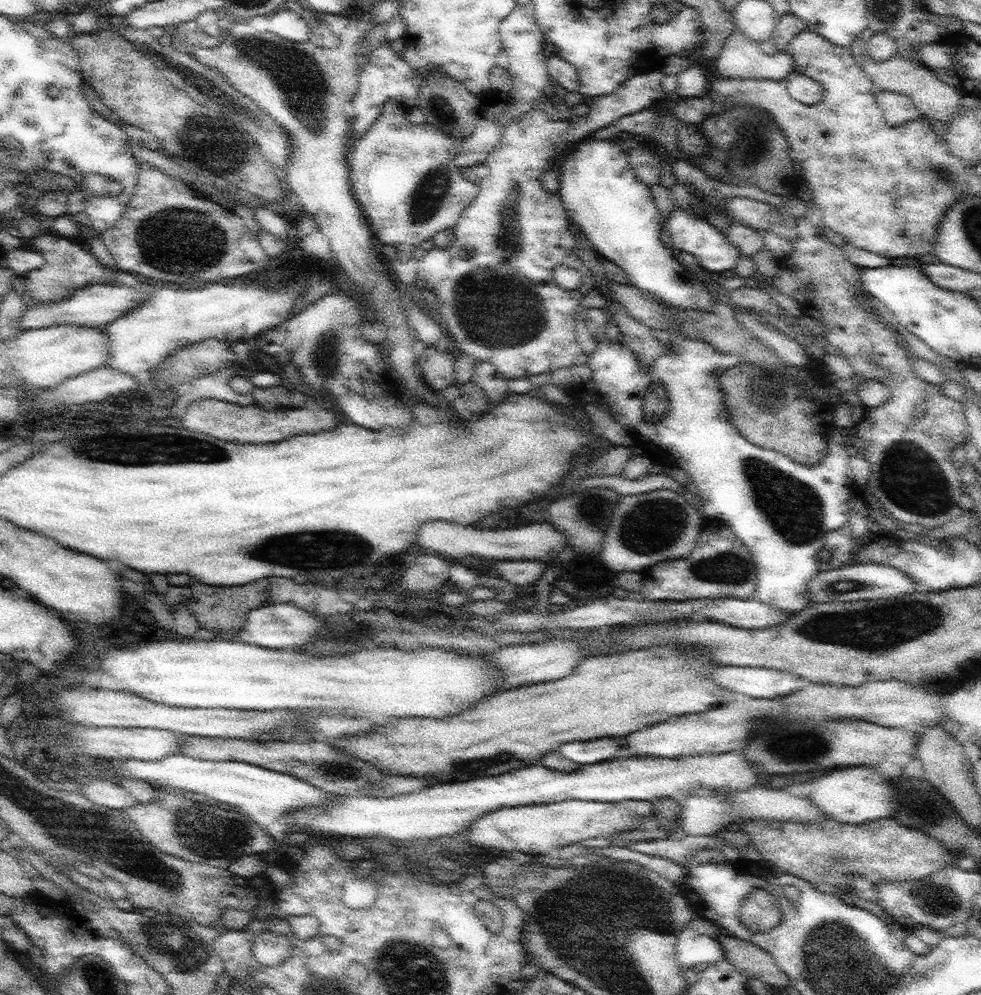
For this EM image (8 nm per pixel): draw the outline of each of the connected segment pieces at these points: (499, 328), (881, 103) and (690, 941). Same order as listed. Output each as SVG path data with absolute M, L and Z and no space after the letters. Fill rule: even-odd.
M660 70L649 71L648 73L638 74L632 79L626 80L624 85L621 85L612 94L608 96L598 96L592 106L590 106L590 112L586 116L577 115L572 116L570 120L552 120L551 115L546 114L542 110L542 106L534 106L534 110L530 110L530 113L526 113L522 117L522 122L511 122L508 124L508 128L504 131L504 136L502 136L502 142L500 142L498 147L494 147L494 150L486 158L486 164L489 166L488 176L479 182L480 190L478 197L474 199L474 202L468 206L468 209L460 216L454 229L454 240L450 246L445 249L432 249L428 251L426 255L419 259L419 265L417 269L417 278L415 284L416 290L431 290L436 294L437 300L439 302L437 311L440 312L439 319L447 325L447 329L450 334L454 337L453 348L459 353L466 353L466 355L473 356L477 362L491 362L496 366L498 372L503 374L504 380L516 380L516 378L530 378L537 376L538 374L552 373L554 371L565 369L574 365L586 365L589 359L588 354L584 354L578 340L576 340L576 307L579 302L582 302L584 296L589 290L595 288L594 286L594 275L593 272L580 260L578 254L575 253L576 243L575 243L575 232L571 229L571 220L569 219L566 209L564 209L564 203L562 203L562 197L558 195L557 192L550 192L549 190L543 189L543 184L541 184L541 176L547 170L552 168L552 162L558 158L559 154L566 150L566 148L571 147L576 142L584 139L590 134L590 132L595 132L600 130L600 128L605 128L610 125L614 125L616 121L620 120L623 116L628 114L636 113L639 111L644 111L644 108L652 107L656 102L658 102L664 95L664 89L662 88L662 80L665 78L665 73ZM558 265L570 265L576 270L581 272L582 276L582 287L579 290L567 291L562 288L556 281L554 276L554 269Z
M880 90L875 102L890 126L906 125L923 115L910 97L898 92Z
M692 922L679 934L677 959L690 974L696 964L713 965L724 957L722 943L717 938L701 933Z

